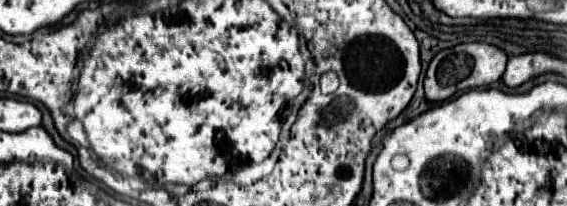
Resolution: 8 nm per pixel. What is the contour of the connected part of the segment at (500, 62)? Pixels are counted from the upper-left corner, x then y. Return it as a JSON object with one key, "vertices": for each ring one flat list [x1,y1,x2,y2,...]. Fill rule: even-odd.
{"vertices":[[462,42,452,48,444,48,432,58,432,62,426,70,426,76,424,76,426,98,428,100,446,100,460,90,490,86,502,78,502,74,506,70,506,62,508,62,508,54,504,50,500,50,498,46,486,44,486,42]]}

